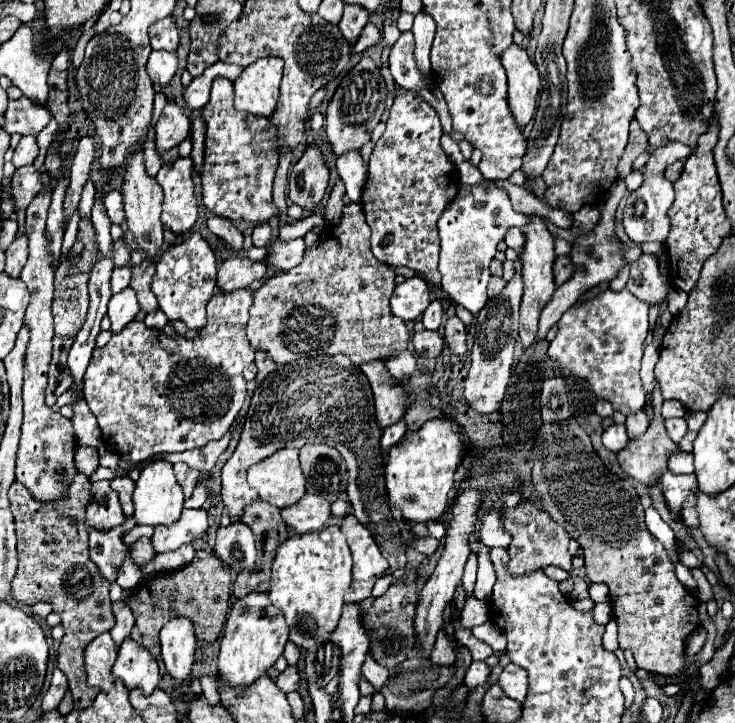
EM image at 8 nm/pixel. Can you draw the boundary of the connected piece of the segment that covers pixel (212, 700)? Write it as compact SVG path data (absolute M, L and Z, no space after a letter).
M202 676L200 682L202 682L202 694L204 694L204 698L208 700L208 704L210 704L210 706L218 706L218 704L220 704L220 694L218 694L218 684L216 684L216 680L210 678L210 676Z

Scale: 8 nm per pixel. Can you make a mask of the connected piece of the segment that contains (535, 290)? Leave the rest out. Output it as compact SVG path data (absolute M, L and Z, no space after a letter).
M532 216L532 222L526 224L524 234L526 234L526 244L524 244L524 250L522 250L524 296L522 296L522 304L520 304L520 342L522 342L524 348L528 348L536 340L540 312L550 302L550 298L552 298L552 294L556 290L554 278L552 278L552 264L554 264L556 254L554 254L554 238L546 228L544 218Z

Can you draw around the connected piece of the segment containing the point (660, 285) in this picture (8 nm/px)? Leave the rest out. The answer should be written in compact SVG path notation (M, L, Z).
M642 254L630 264L630 278L626 288L648 304L664 302L670 282L658 272L658 258L654 254Z

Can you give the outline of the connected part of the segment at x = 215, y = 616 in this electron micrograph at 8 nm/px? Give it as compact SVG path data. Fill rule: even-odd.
M198 550L194 560L180 570L144 578L132 590L132 594L124 598L126 606L134 612L134 618L136 618L130 638L142 644L152 656L158 658L160 656L160 638L158 638L160 628L176 616L186 616L194 624L198 642L204 642L204 644L214 642L220 636L226 622L230 582L232 582L230 568L226 568L214 554L208 554L204 550Z

